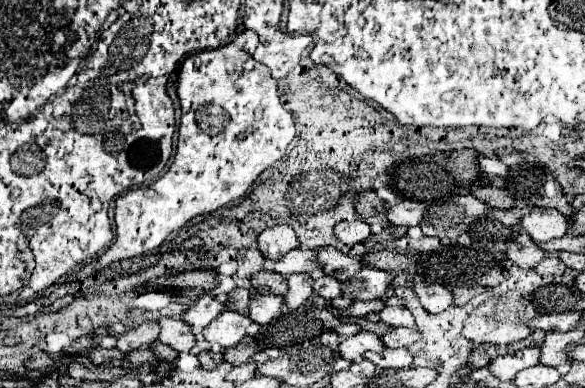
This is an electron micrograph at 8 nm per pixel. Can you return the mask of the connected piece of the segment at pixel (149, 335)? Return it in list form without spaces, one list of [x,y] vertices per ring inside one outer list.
[[[142,323],[140,327],[120,335],[116,349],[130,353],[130,351],[136,351],[142,347],[150,347],[154,341],[158,341],[158,333],[160,333],[158,323]]]

